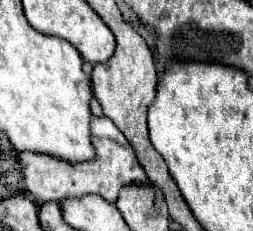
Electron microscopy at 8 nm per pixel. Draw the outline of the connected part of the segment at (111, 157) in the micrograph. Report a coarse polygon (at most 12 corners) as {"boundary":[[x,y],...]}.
{"boundary":[[92,117],[96,159],[18,153],[24,191],[42,201],[98,193],[114,203],[148,185],[132,145]]}

